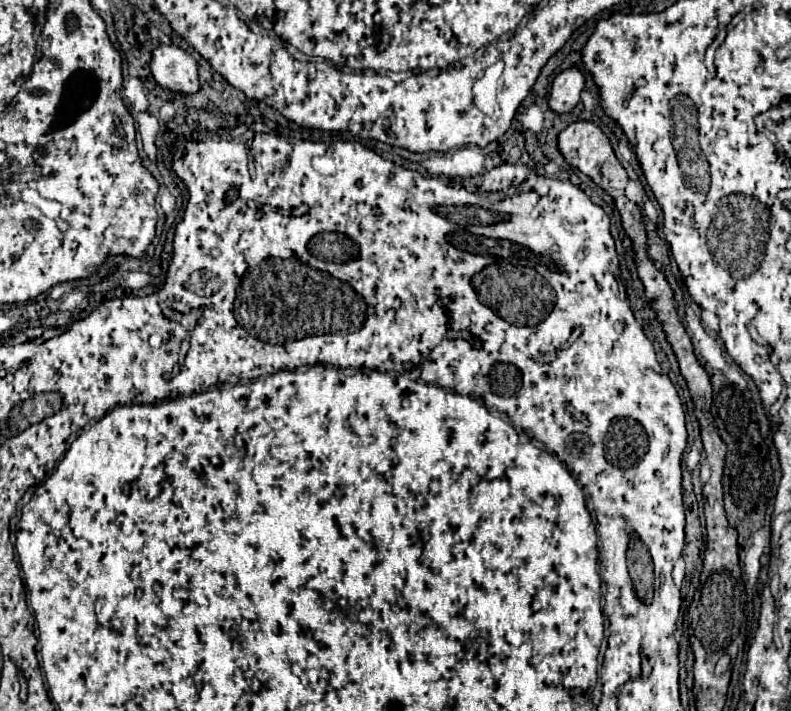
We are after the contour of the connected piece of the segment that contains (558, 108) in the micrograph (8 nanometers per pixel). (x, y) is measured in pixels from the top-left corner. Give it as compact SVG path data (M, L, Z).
M568 68L560 72L552 82L548 98L550 110L554 110L556 114L570 112L580 102L582 90L584 90L584 76L578 68Z

